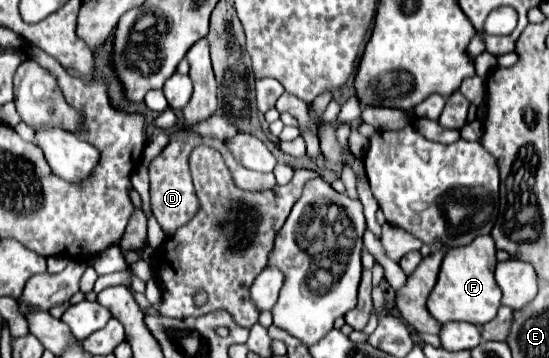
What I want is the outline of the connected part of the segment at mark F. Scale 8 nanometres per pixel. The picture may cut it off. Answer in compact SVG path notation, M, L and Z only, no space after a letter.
M480 236L464 248L448 250L446 258L442 260L438 282L432 288L426 302L428 312L440 324L460 320L482 326L490 322L496 316L502 298L502 292L494 280L494 268L496 268L496 246L492 236Z

